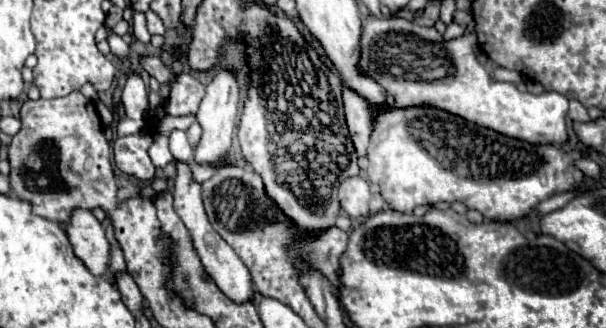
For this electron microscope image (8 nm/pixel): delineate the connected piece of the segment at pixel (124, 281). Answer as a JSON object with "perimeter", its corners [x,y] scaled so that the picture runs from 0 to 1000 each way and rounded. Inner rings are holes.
{"perimeter":[[[195,829],[188,841],[188,860],[201,896],[201,921],[211,933],[211,945],[228,951],[238,933],[238,902],[231,890],[231,878],[224,872],[224,860],[218,854],[218,841],[211,829]]]}

